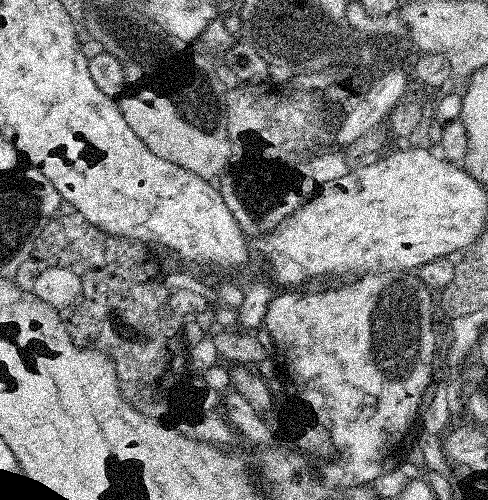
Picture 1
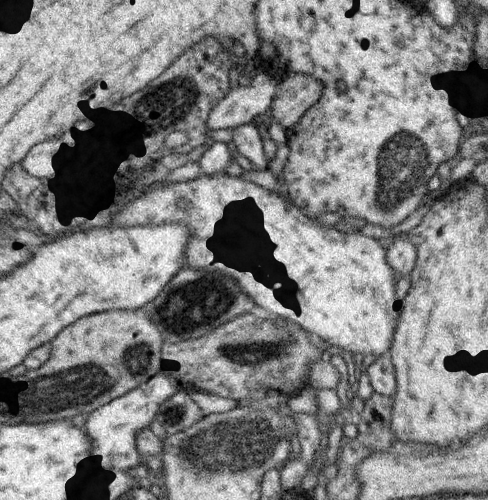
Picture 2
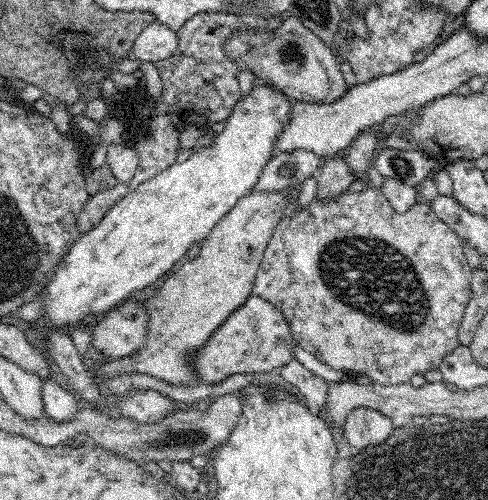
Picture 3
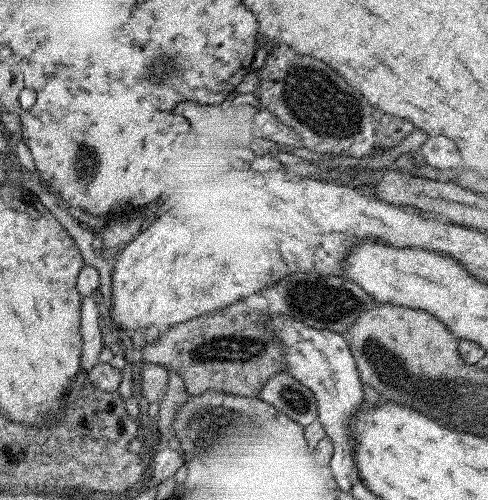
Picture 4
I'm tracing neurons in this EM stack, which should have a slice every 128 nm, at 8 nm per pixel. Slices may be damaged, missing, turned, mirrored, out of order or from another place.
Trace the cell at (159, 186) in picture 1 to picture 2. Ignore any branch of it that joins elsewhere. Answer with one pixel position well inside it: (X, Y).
(5, 320)

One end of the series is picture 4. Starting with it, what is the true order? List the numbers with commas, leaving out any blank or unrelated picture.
4, 2, 1, 3

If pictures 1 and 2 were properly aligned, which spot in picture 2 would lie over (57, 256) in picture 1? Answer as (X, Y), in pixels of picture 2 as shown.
(34, 181)

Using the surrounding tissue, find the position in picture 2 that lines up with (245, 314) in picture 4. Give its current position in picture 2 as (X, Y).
(246, 323)

